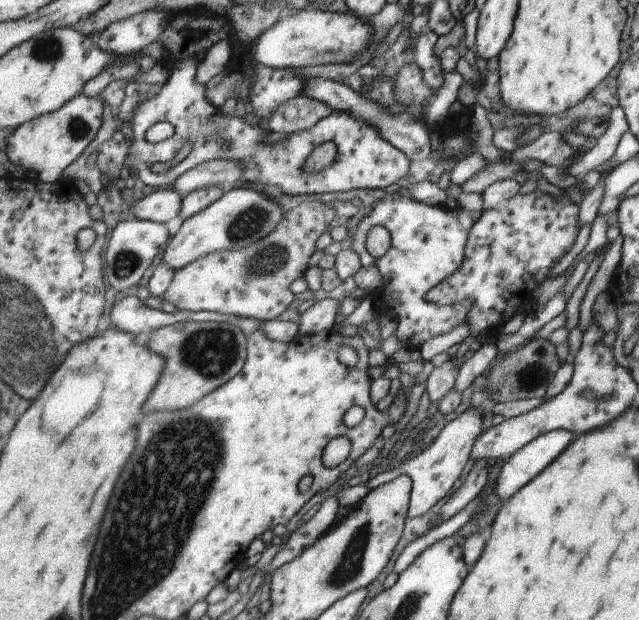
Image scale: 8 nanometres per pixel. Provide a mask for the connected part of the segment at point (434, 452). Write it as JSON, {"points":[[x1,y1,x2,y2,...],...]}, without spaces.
{"points":[[471,407,465,413,459,414,459,417,452,422,449,422,432,446,417,453,399,466,396,465,378,474,364,485,373,490,384,483,393,481,400,475,410,475,414,481,414,488,409,517,424,516,428,510,435,509,442,499,450,498,451,494,456,490,456,482,462,478,462,472,466,470,470,457,474,454,474,447,484,434,482,430,484,430,482,409]]}

